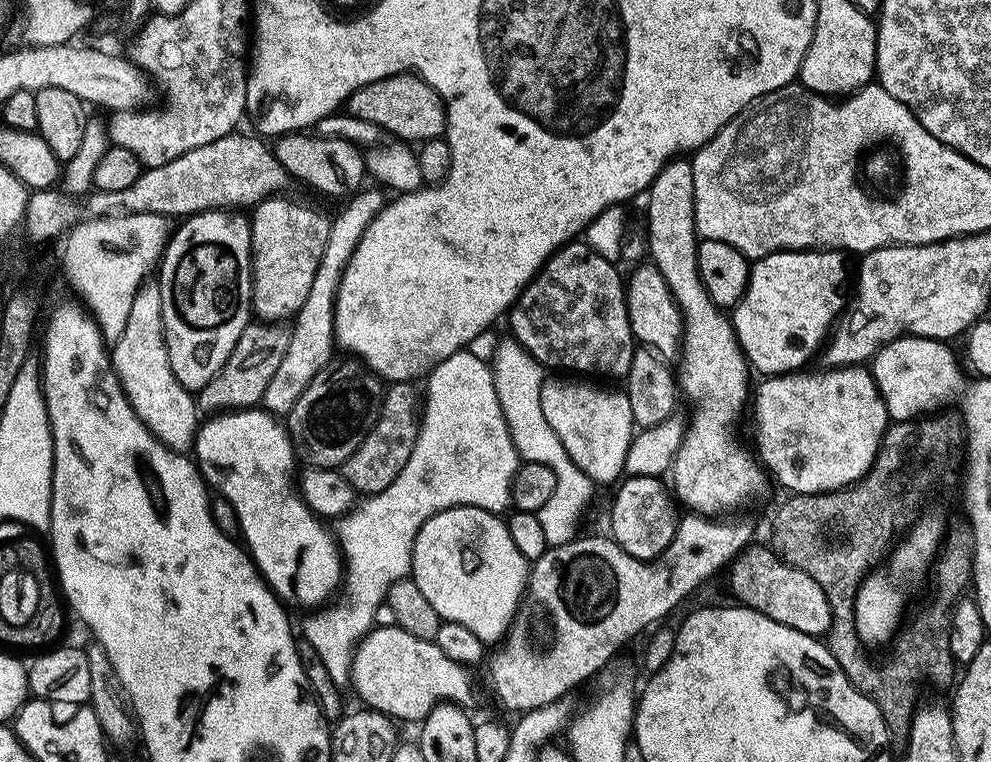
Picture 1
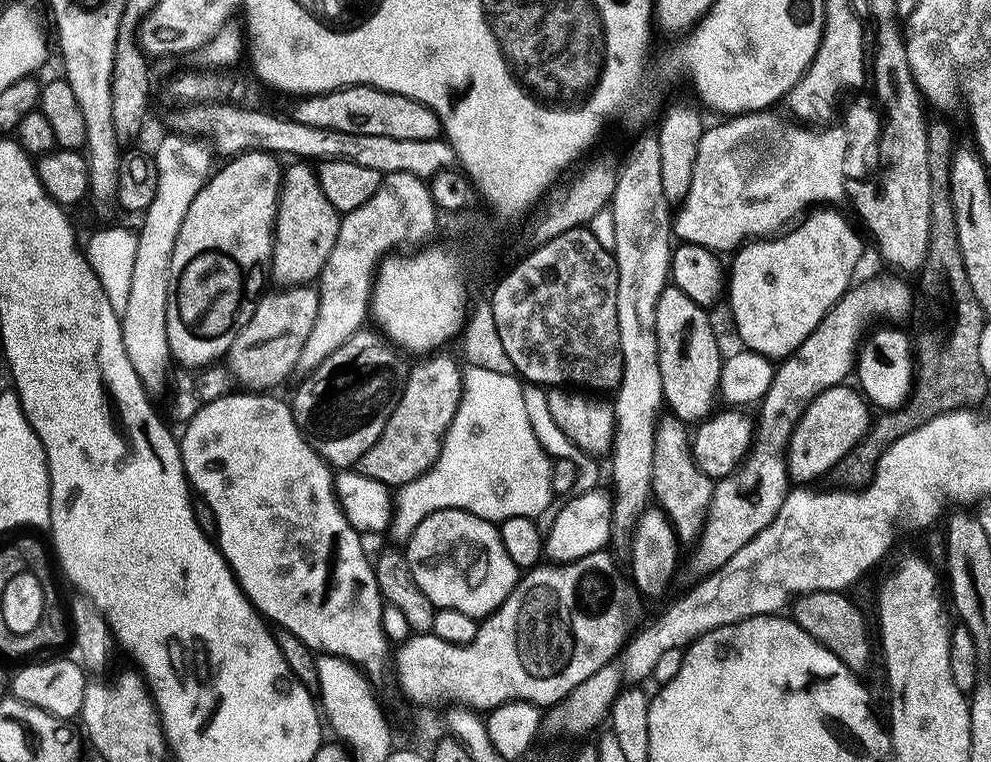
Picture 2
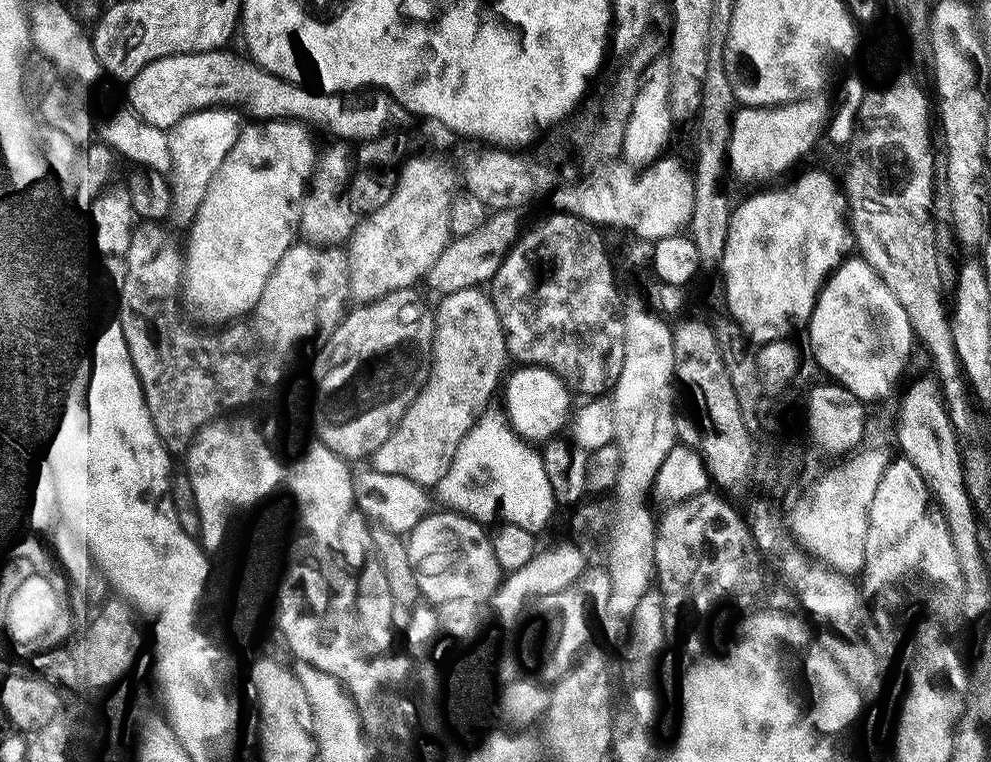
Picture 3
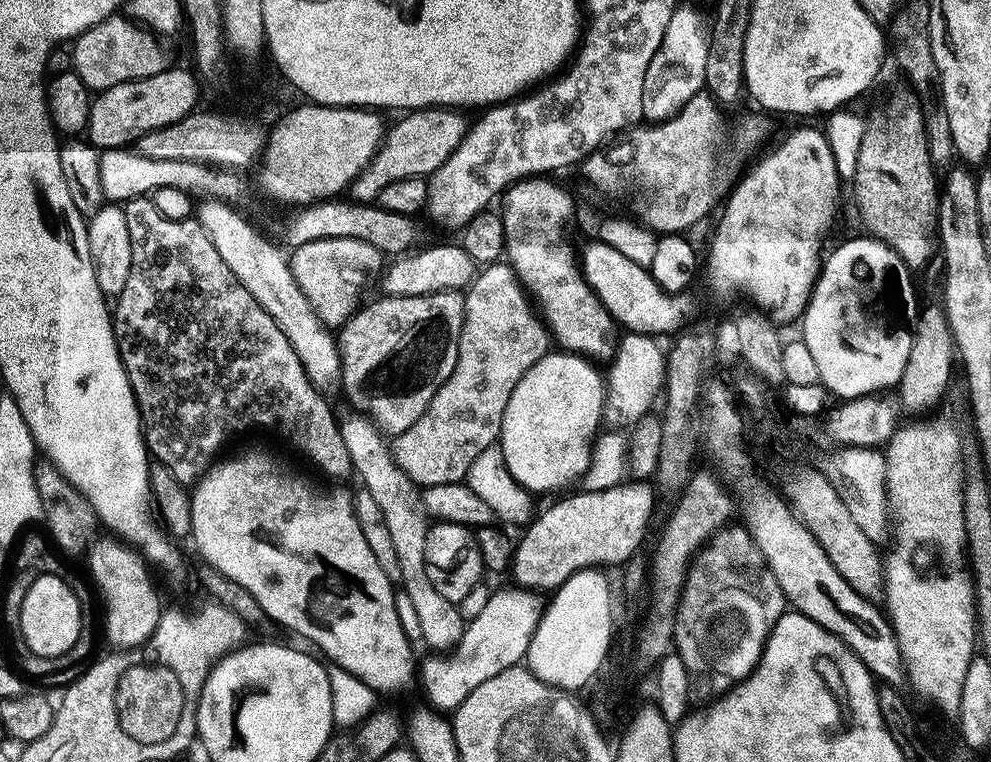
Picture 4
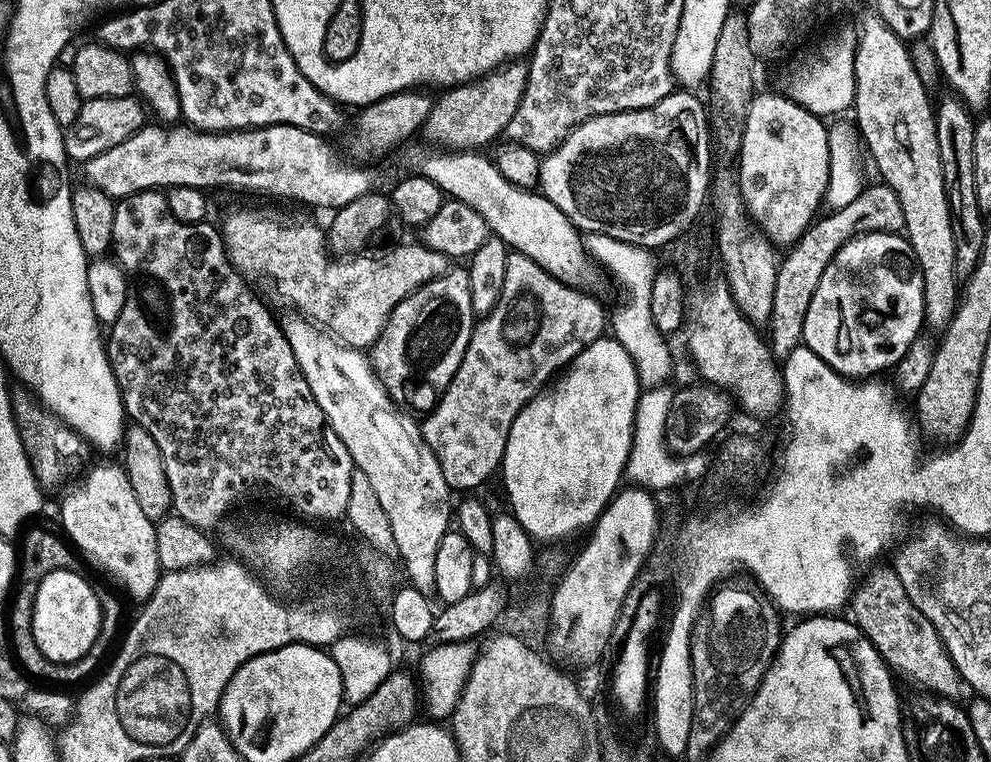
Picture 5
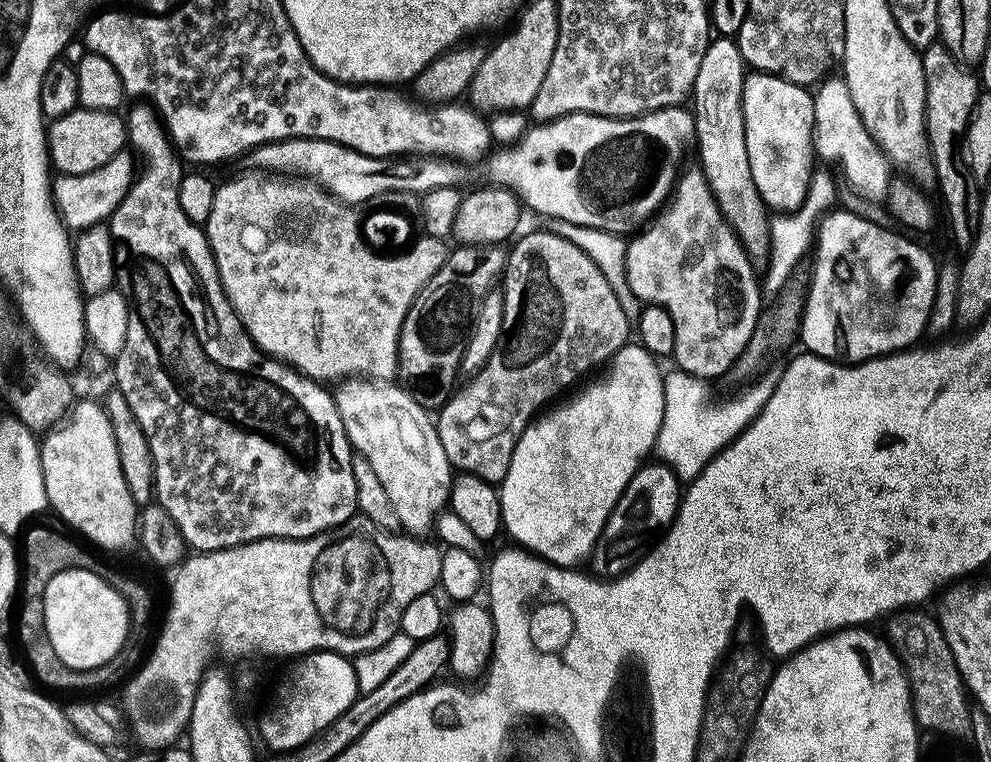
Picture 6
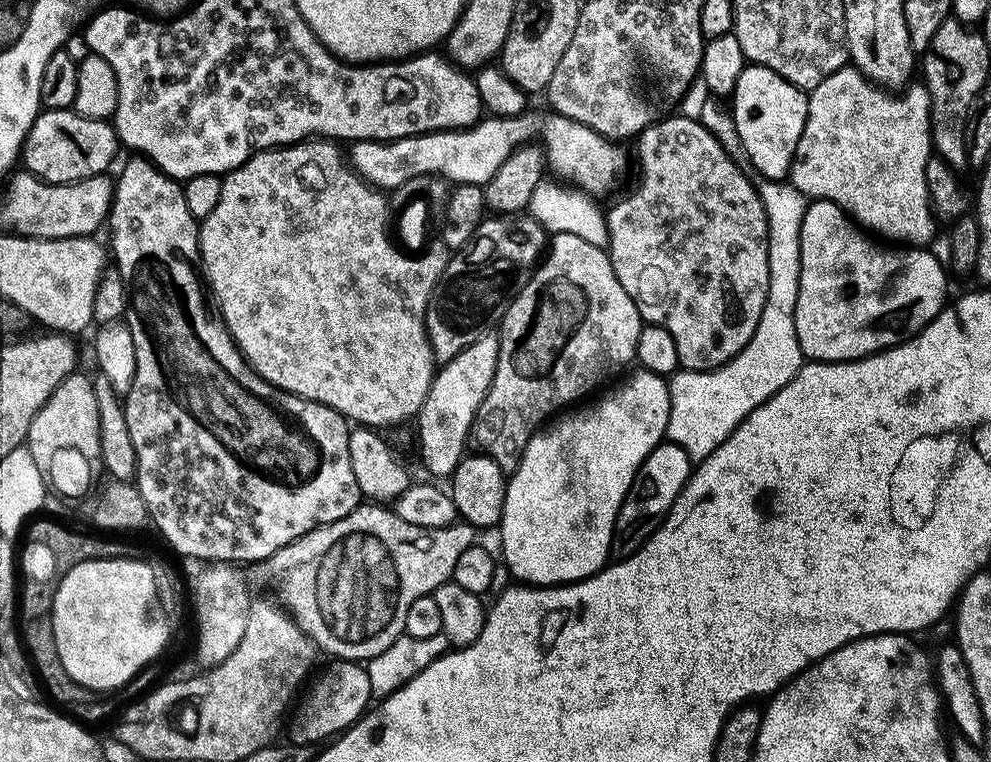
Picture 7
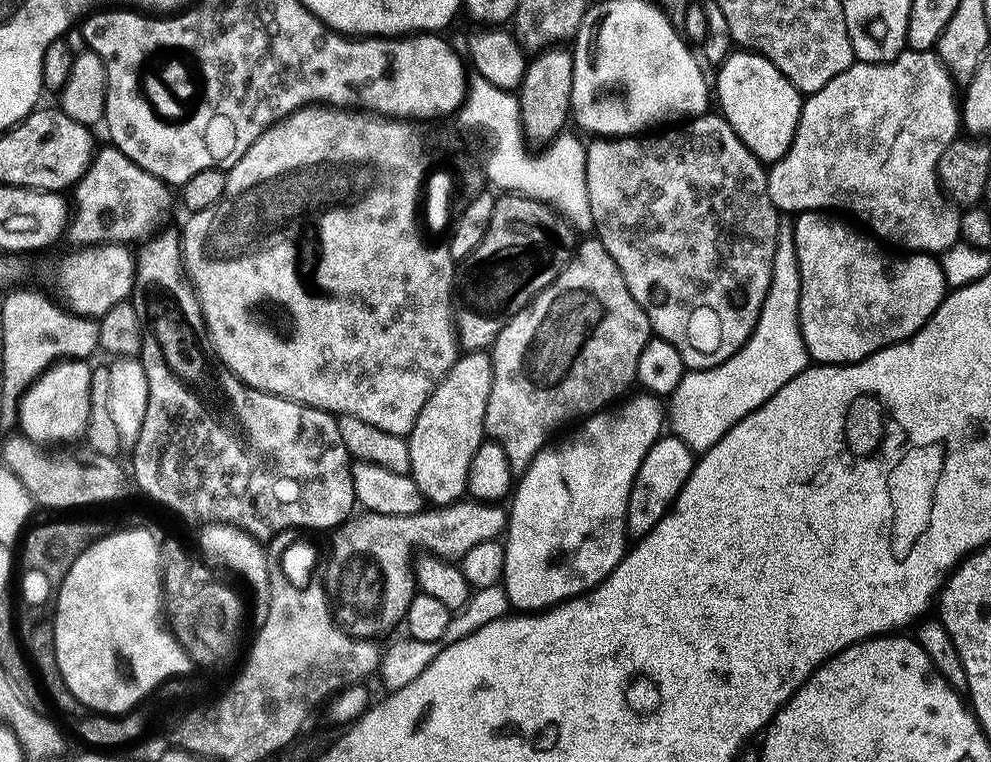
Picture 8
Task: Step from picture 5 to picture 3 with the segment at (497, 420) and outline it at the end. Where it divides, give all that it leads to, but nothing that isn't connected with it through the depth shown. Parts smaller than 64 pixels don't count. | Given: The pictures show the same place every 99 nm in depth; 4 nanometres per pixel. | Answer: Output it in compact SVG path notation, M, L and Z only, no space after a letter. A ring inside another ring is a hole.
M463 288L443 298L440 308L438 304L435 309L436 337L428 385L420 391L394 434L370 457L370 466L378 474L410 478L410 482L429 490L450 474L462 442L491 405L488 403L496 391L501 391L502 381L510 372L508 338L493 297L484 288Z

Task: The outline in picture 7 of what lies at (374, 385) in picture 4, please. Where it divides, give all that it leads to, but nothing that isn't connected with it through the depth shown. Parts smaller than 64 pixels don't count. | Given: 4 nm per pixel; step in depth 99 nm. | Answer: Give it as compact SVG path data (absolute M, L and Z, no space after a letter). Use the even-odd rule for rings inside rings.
M530 214L485 219L477 230L475 238L462 251L453 255L448 269L444 271L440 287L437 288L428 307L425 322L428 327L428 345L431 346L433 356L441 365L451 362L455 356L462 354L462 350L478 342L478 338L489 335L503 321L508 312L510 297L517 291L521 281L527 282L532 279L534 266L541 263L549 247L548 229L542 227Z

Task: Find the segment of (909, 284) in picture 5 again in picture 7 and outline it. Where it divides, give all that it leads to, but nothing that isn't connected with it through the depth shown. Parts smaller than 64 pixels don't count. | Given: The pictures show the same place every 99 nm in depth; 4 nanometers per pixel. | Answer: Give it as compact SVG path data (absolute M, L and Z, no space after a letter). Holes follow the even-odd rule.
M817 200L815 202L809 203L808 209L806 210L805 220L802 222L802 234L801 234L801 292L798 294L798 302L797 302L797 334L800 339L801 350L804 352L805 357L809 361L819 362L821 364L850 364L853 360L867 360L869 356L877 356L879 352L886 352L889 348L896 348L900 344L905 344L907 340L912 339L912 337L918 335L920 331L923 330L926 326L930 326L930 322L934 322L940 316L940 313L944 311L946 307L946 301L944 299L948 296L948 276L949 273L946 271L944 273L944 268L940 265L940 260L936 256L931 256L928 253L928 250L921 250L916 246L885 246L883 243L877 242L875 239L869 238L853 221L850 219L848 213L843 212L843 210L837 206L837 204L831 204L830 202L826 202L825 200Z

